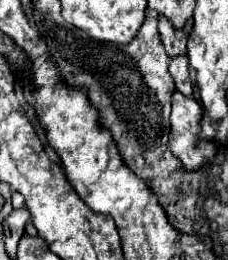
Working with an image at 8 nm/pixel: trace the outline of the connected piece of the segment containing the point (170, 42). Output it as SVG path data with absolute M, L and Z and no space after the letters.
M159 17L159 35L161 35L161 43L169 57L185 55L185 45L187 45L187 37L191 29L193 29L193 19L187 21L183 29L173 29L173 25L165 21L165 17Z

